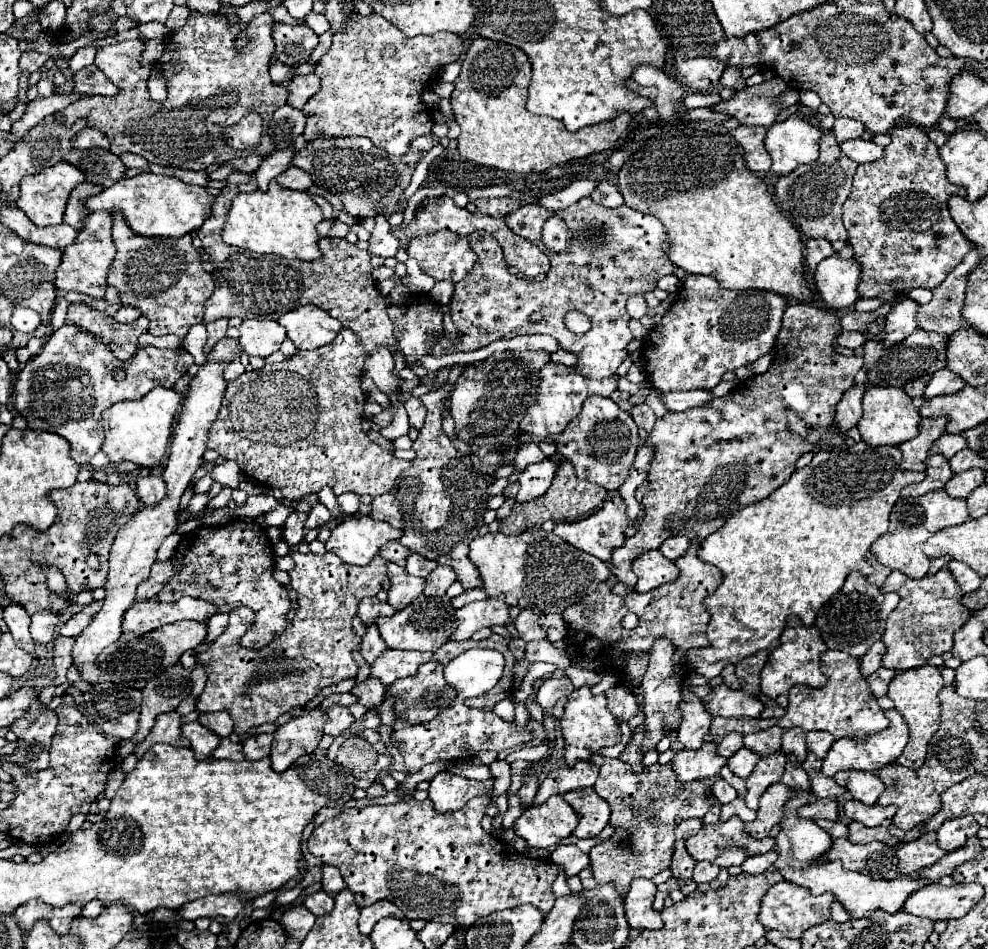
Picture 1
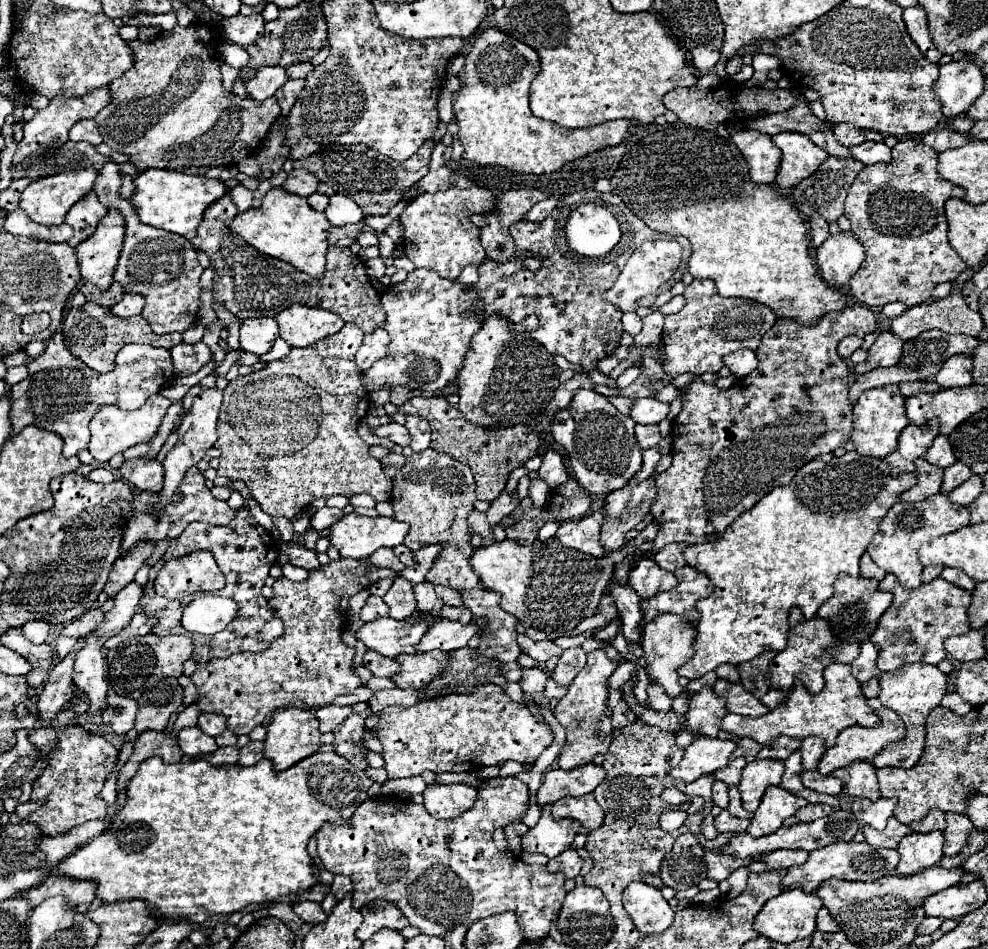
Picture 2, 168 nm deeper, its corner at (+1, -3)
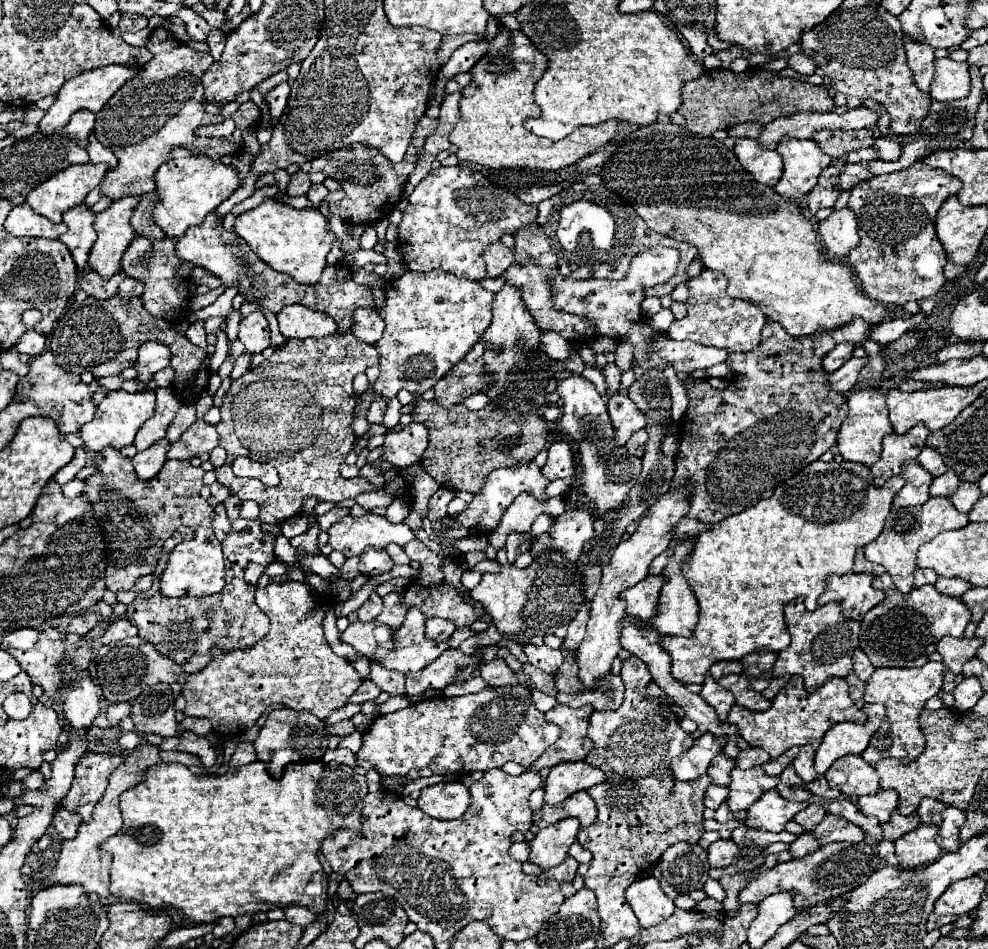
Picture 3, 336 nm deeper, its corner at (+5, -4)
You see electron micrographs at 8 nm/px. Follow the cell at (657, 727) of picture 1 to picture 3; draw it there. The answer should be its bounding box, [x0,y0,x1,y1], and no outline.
[647,540,697,636]

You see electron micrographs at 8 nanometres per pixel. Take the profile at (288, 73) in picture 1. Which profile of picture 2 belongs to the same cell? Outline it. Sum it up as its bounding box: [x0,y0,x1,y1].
[219,13,265,47]

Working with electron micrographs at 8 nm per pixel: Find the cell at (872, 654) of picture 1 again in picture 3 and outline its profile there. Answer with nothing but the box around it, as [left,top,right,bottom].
[853,648,875,682]

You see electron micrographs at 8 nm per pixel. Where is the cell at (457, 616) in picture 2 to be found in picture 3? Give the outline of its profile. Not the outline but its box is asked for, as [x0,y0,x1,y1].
[425,618,455,638]

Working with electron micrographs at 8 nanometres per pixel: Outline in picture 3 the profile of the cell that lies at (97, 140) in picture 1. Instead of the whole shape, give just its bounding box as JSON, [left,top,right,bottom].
[65,110,95,142]

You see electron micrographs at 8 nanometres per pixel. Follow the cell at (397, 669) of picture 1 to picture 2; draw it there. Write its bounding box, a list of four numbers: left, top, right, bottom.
[393,651,449,687]

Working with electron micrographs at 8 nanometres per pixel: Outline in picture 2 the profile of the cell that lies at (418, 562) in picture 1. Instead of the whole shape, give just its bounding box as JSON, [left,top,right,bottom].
[393,545,415,567]

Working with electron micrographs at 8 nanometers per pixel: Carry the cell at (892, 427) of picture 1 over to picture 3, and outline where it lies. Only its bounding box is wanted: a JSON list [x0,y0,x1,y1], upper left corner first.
[837,388,893,466]

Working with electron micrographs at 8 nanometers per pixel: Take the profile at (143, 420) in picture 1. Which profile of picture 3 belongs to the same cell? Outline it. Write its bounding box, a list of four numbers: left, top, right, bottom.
[81,390,155,452]

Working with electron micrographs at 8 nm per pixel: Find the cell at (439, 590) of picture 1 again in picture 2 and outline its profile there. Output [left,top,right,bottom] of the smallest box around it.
[413,581,443,617]

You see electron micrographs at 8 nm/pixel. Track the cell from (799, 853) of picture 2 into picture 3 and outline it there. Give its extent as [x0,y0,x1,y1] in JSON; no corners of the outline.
[789,832,819,860]

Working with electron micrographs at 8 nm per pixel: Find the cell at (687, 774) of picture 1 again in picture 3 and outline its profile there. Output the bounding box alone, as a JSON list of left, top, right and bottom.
[671,734,725,780]

